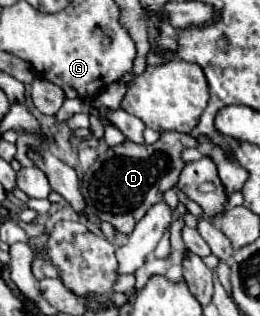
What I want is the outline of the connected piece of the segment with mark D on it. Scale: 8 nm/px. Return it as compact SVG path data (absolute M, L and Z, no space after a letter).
M163 132L153 146L125 140L123 144L109 148L95 160L95 164L85 172L81 180L81 192L85 196L87 208L99 220L113 224L117 232L131 234L145 212L153 204L161 202L163 192L171 190L177 184L179 174L185 168L181 152L193 146L197 146L197 140L189 134Z

